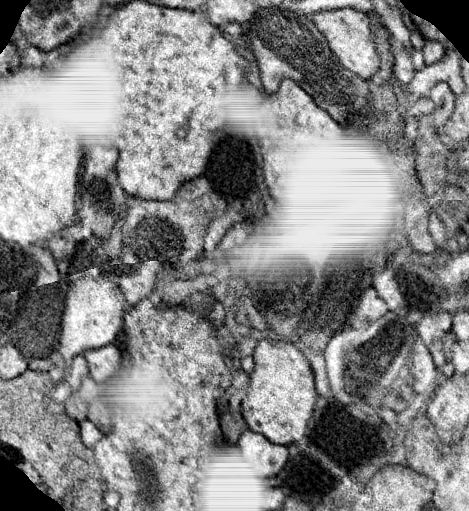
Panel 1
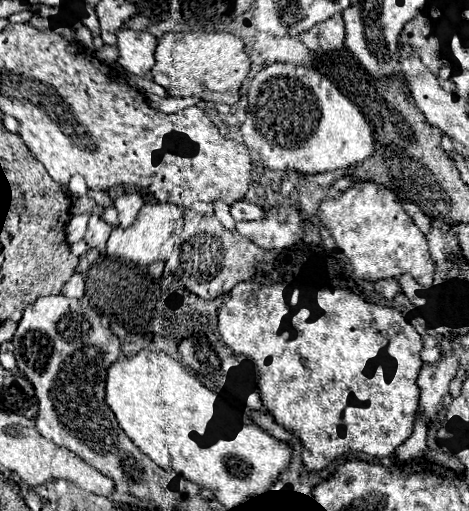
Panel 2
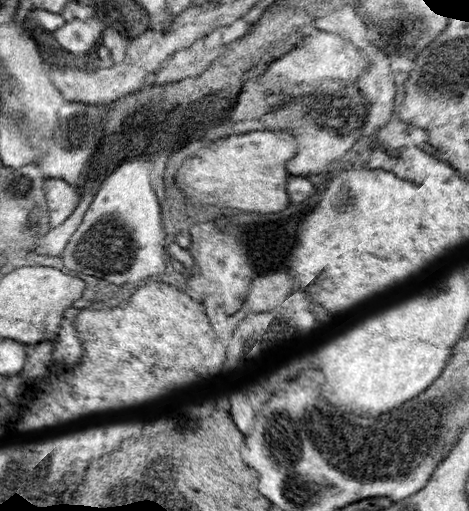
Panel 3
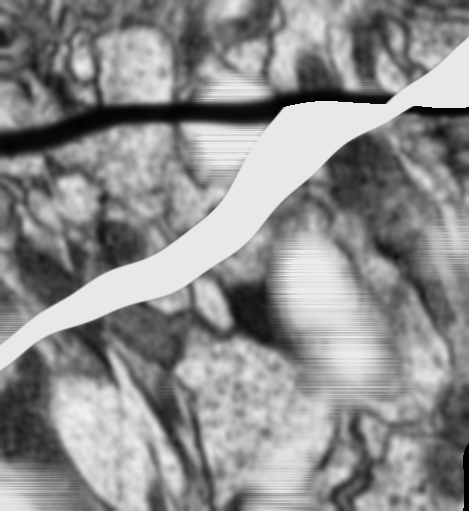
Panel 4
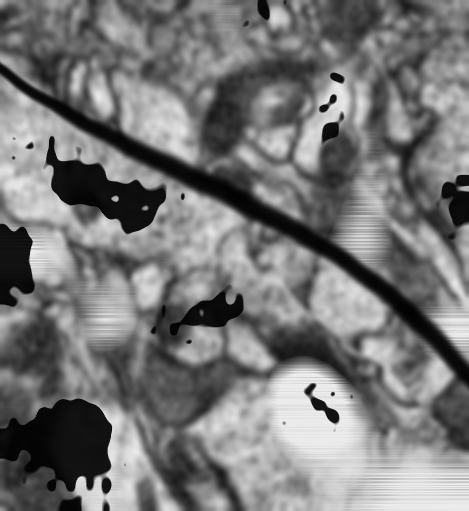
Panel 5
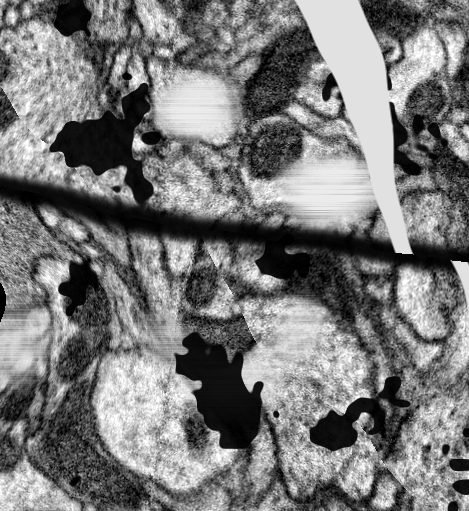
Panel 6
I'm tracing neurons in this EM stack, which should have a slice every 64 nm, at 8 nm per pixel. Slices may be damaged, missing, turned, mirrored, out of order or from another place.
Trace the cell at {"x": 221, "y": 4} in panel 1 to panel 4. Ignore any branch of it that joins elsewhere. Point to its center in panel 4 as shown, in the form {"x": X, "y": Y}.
{"x": 340, "y": 469}

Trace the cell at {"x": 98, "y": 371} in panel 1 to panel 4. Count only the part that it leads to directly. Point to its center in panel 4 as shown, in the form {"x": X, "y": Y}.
{"x": 47, "y": 210}

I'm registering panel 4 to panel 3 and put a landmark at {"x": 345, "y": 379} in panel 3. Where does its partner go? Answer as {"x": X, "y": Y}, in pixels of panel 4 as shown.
{"x": 77, "y": 404}

